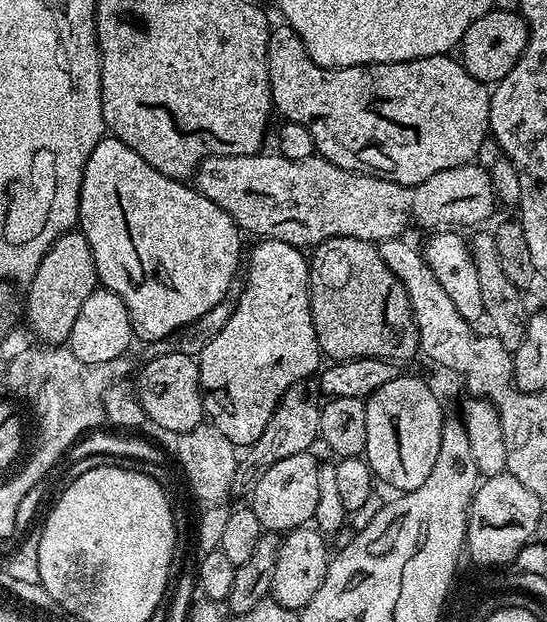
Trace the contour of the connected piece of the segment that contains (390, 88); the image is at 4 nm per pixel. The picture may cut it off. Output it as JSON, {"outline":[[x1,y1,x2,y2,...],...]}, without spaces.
{"outline":[[275,25,269,37,267,64,274,110,278,114,280,111,286,122,305,125,313,133,317,154,346,171,378,175,380,179,415,187,433,177,433,173,472,162,481,143,489,137,488,84,471,76,460,60,450,54,400,63,366,63,360,67,319,67,307,56,305,45,293,28]]}

